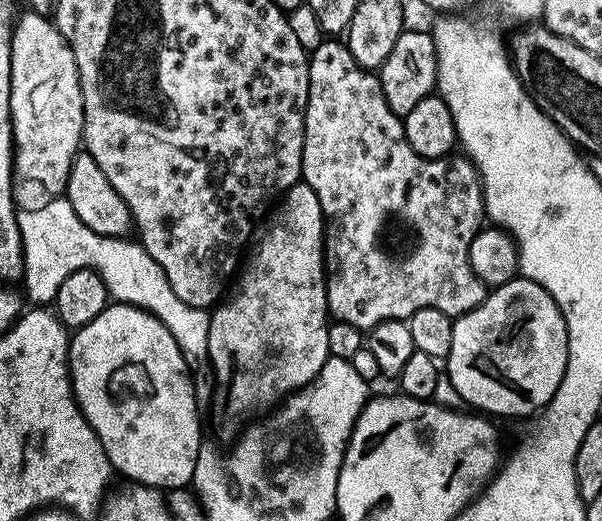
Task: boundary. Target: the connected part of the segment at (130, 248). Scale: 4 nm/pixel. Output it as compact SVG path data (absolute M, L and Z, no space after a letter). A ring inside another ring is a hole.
M54 196L43 206L35 210L18 210L18 227L22 237L22 255L24 268L20 279L26 285L25 297L31 298L34 304L53 303L58 286L68 280L68 276L77 270L96 270L104 280L111 299L118 304L129 304L146 310L172 332L172 340L180 348L186 366L192 371L194 379L194 396L199 403L211 401L215 383L212 381L210 358L208 352L208 328L210 314L195 306L184 304L176 292L172 292L172 284L168 284L168 276L164 276L164 268L148 256L141 242L129 237L109 238L92 232L76 216L72 204L64 196Z

